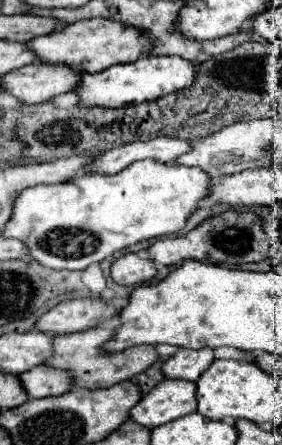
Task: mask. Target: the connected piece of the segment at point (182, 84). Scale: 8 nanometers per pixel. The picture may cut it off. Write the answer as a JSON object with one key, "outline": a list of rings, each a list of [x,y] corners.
{"outline":[[[142,56],[130,64],[116,64],[106,68],[104,72],[84,74],[82,82],[76,86],[78,106],[80,108],[122,108],[128,104],[140,104],[148,100],[156,100],[170,92],[182,90],[192,84],[196,76],[196,64],[186,62],[182,58],[166,58],[166,56]]]}

